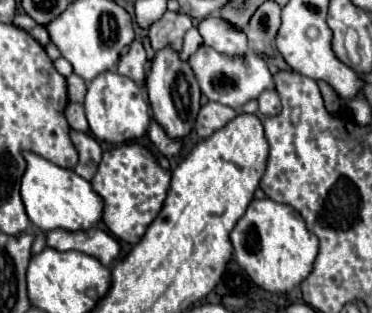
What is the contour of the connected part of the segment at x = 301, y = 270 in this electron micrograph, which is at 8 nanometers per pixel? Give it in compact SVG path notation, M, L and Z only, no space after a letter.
M253 199L245 215L231 231L235 261L247 275L269 293L289 293L299 287L311 273L319 253L319 239L307 229L303 217L289 205L265 199Z

